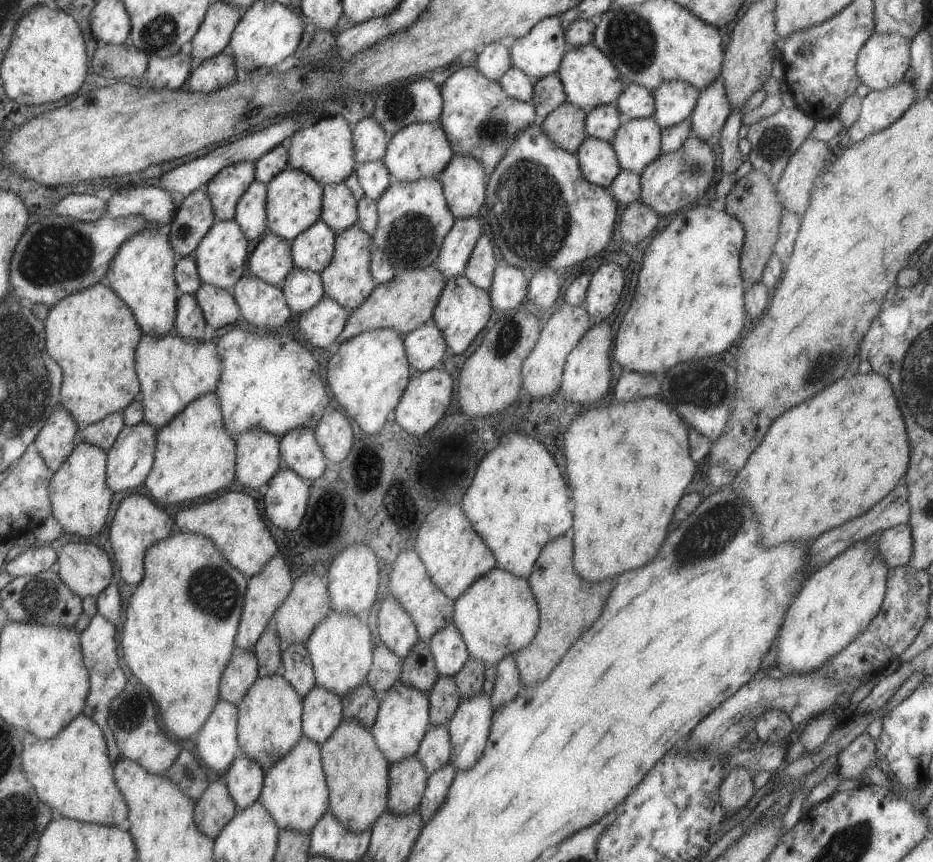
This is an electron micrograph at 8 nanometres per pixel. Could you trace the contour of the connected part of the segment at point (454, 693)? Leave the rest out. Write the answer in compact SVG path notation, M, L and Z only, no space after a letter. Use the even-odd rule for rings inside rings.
M439 675L429 690L432 725L447 725L460 704L462 694L453 676Z

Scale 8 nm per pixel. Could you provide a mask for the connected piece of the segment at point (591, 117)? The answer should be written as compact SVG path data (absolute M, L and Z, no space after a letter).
M615 103L600 105L588 110L585 120L586 132L590 137L610 143L624 120Z

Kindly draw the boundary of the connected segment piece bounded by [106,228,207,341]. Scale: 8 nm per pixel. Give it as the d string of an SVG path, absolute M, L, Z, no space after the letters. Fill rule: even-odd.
M144 228L125 240L112 257L106 274L108 284L131 308L144 335L176 332L187 339L204 341L207 322L195 295L180 293L175 281L177 259L168 235Z

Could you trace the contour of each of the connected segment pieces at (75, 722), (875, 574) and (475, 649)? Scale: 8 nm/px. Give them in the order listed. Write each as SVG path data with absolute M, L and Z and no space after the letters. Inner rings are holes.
M80 713L51 739L41 739L24 730L20 734L24 772L40 800L52 806L55 815L89 823L118 825L124 830L130 828L130 824L124 824L129 820L129 808L114 776L108 742L92 718Z
M874 533L872 536L865 538L864 540L856 542L855 545L849 546L843 553L836 555L830 562L827 562L824 566L819 569L814 570L812 574L808 575L804 583L802 584L798 594L796 594L794 600L789 604L787 611L785 612L785 619L780 628L778 640L777 640L777 666L780 670L786 672L787 674L806 674L806 673L816 673L819 666L824 664L833 654L840 652L845 646L848 646L849 642L860 631L863 631L869 622L880 612L880 607L882 606L886 591L887 591L887 574L890 570L886 561L881 557L878 545L880 533Z
M500 566L477 578L454 604L453 621L468 652L472 657L483 660L486 667L496 666L501 658L528 646L539 629L539 608L530 583Z

